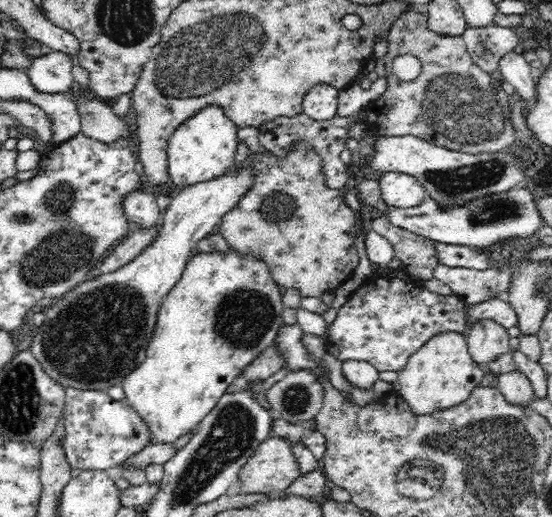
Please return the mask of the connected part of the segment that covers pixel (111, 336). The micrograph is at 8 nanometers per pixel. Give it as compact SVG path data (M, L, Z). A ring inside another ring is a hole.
M256 153L248 155L241 163L228 168L222 175L191 183L190 186L180 189L179 194L172 198L162 213L158 234L142 254L116 271L101 273L96 279L78 283L68 294L43 309L45 319L35 331L29 351L52 380L65 389L74 387L78 390L104 391L110 386L120 385L124 377L145 359L145 352L155 329L158 309L165 296L176 286L179 278L182 278L186 264L197 251L198 242L208 237L212 228L220 224L222 216L252 189L256 174L256 157L252 156L256 156Z

